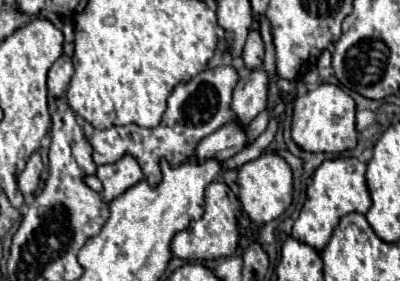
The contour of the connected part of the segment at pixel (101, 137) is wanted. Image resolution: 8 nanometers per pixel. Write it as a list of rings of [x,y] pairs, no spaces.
[[[230,65],[224,67],[214,67],[214,69],[204,69],[196,77],[188,79],[188,83],[178,83],[168,97],[168,111],[164,113],[162,121],[158,127],[146,129],[138,125],[124,125],[124,127],[110,127],[104,131],[94,129],[86,121],[80,119],[80,125],[90,139],[94,147],[94,161],[96,165],[106,165],[114,163],[126,153],[134,155],[144,171],[144,177],[148,179],[150,185],[156,185],[162,177],[158,161],[160,157],[166,157],[172,165],[180,165],[186,157],[190,157],[196,149],[196,145],[216,129],[220,129],[224,123],[232,121],[232,91],[238,83],[238,71]]]

